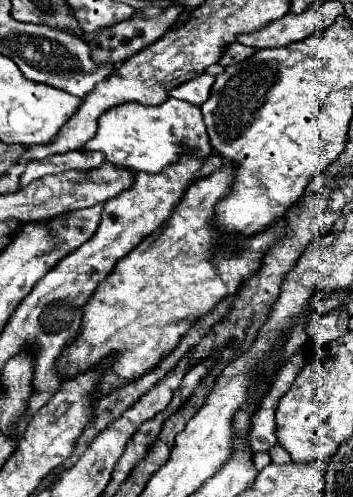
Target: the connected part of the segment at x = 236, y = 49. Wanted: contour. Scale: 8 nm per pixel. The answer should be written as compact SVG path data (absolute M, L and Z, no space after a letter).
M232 42L232 44L228 44L224 48L218 64L220 66L228 66L228 64L234 64L234 62L240 62L240 60L248 58L252 52L254 52L254 48L248 48L244 44L240 44L240 42Z

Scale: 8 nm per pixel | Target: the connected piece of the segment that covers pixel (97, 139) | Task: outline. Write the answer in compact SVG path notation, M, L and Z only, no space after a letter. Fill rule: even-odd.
M168 98L158 106L126 102L110 108L100 116L100 130L84 150L86 148L104 152L106 160L116 166L144 172L160 172L168 164L176 162L178 154L186 150L192 150L198 156L208 156L212 152L200 108L176 98Z

